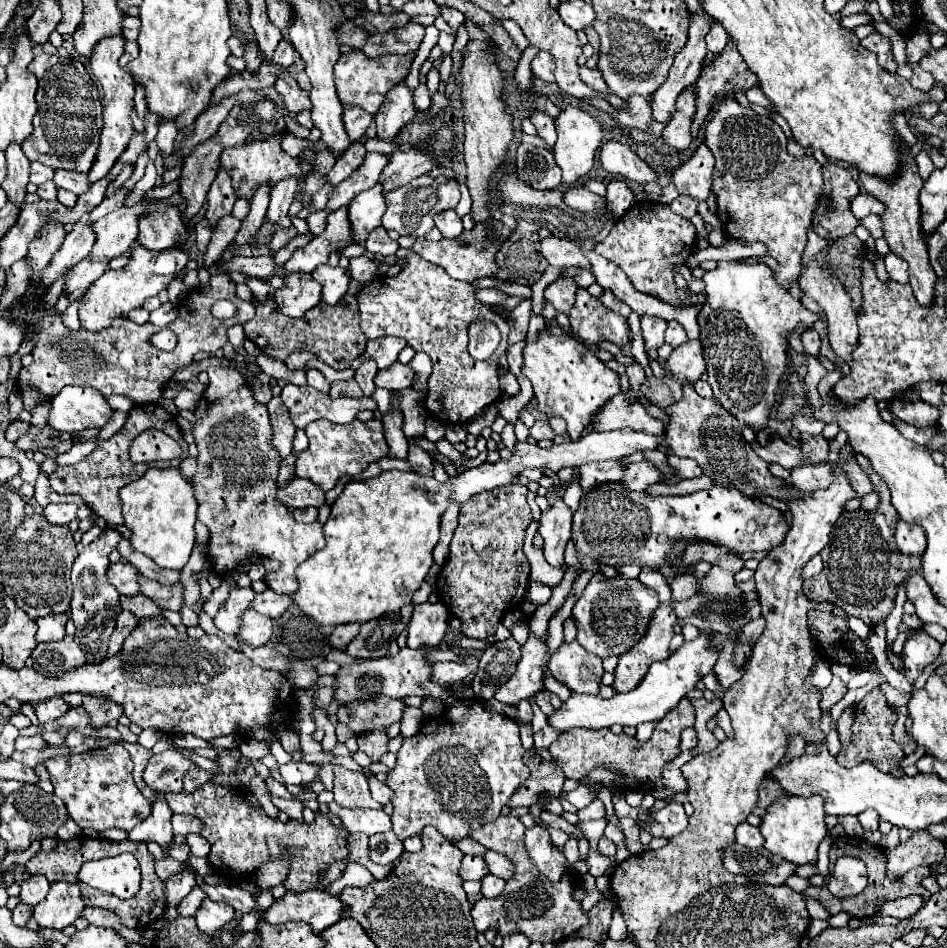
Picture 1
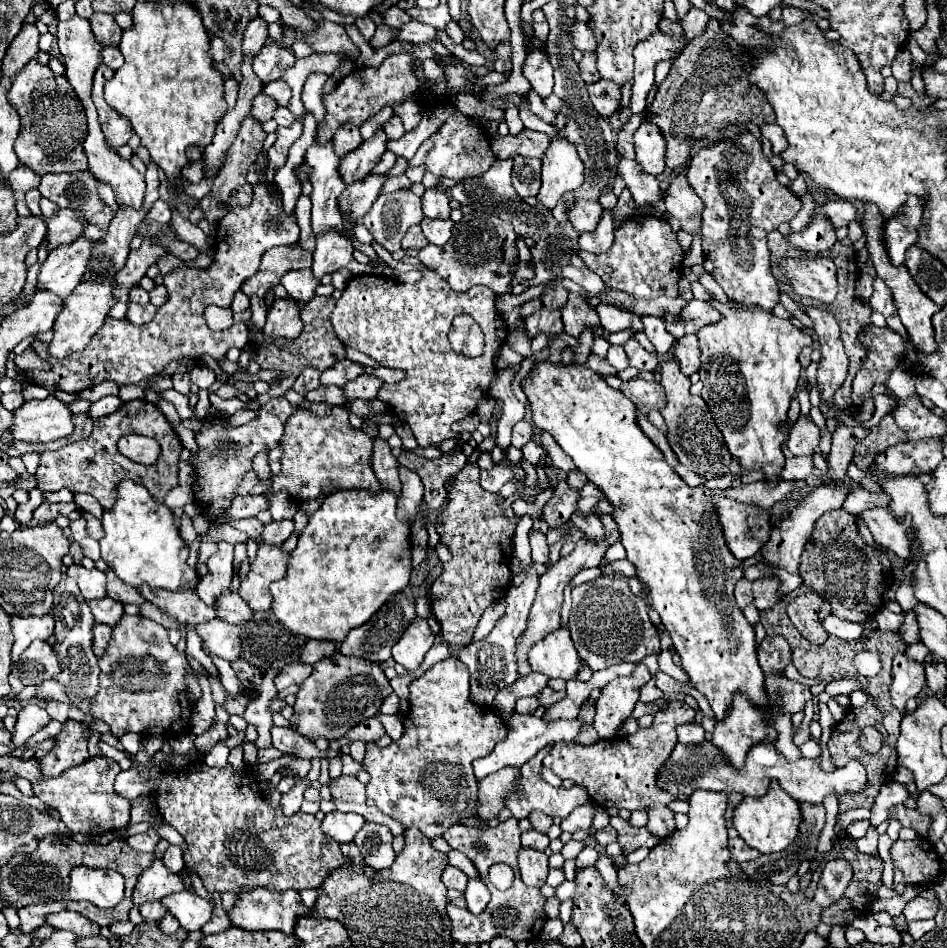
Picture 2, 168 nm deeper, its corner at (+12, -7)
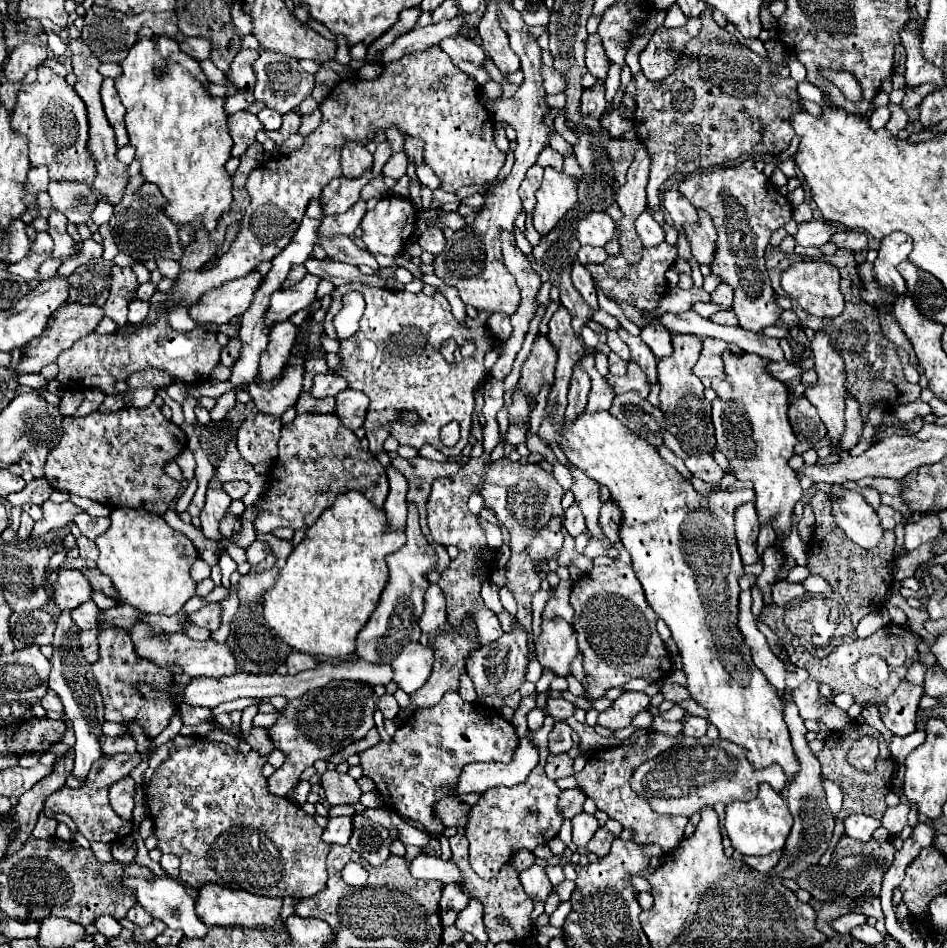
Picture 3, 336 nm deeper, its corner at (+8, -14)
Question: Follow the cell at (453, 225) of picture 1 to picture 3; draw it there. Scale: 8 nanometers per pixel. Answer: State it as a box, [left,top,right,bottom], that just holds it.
[418,229,446,255]

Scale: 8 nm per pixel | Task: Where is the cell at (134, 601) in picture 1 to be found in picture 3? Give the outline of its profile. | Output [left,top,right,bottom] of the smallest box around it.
[70,601,100,629]

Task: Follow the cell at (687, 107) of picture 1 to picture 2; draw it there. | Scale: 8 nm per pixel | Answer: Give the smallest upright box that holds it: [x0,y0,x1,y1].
[634,120,666,174]

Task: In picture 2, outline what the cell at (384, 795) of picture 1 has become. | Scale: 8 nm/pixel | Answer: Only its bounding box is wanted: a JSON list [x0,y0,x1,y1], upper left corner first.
[332,776,366,802]

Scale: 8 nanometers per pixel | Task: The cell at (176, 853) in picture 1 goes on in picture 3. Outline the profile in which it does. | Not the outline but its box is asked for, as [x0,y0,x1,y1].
[160,855,180,877]

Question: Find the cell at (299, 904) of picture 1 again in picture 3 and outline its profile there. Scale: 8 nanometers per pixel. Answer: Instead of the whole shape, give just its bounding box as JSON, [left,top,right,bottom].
[196,883,284,927]

